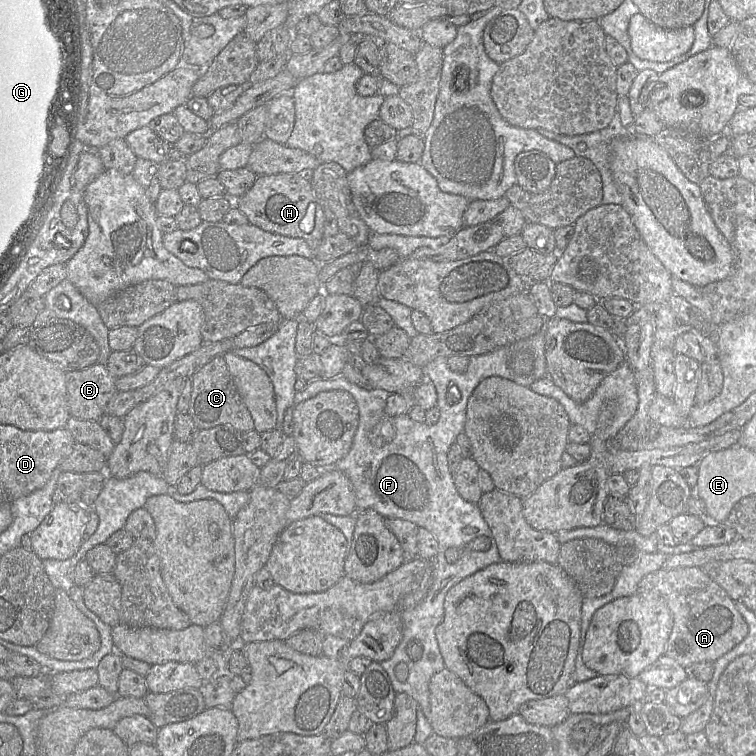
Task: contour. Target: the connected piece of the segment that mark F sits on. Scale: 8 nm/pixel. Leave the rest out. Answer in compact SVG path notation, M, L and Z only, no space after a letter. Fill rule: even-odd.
M504 346L486 354L470 356L468 367L462 373L449 368L448 357L438 357L426 364L422 368L424 379L431 381L436 388L437 408L440 413L439 420L434 425L416 422L407 414L395 417L387 415L386 395L390 393L362 388L348 381L343 375L311 380L304 390L294 395L295 405L329 390L345 390L353 396L359 409L358 427L349 452L329 469L341 471L351 481L357 512L374 510L384 518L409 520L418 527L426 528L438 542L437 554L433 559L433 584L419 604L412 609L401 611L403 619L401 642L391 658L380 663L387 672L394 691L397 694L407 693L412 696L429 722L431 717L429 683L434 674L446 668L435 635L436 627L444 619L446 594L464 578L488 565L502 561L491 530L478 505L460 496L448 467L449 448L456 437L464 431L467 402L471 393L487 377L497 376L511 380L537 394L555 399L563 406L571 424L579 425L590 435L608 441L632 418L638 407L636 378L627 361L622 362L615 371L608 374L587 401L577 403L547 376L534 381L532 371L528 375L514 374L509 368L510 353L510 348ZM452 386L460 392L460 400L456 404L448 404L446 400L447 392ZM603 405L613 406L613 420L609 425L614 426L609 430L597 429L597 420ZM479 536L490 539L487 550L477 551L471 548L471 543ZM412 641L418 642L423 647L423 656L420 660L412 660L407 653L408 643ZM400 663L405 663L408 668L405 681L399 681L395 675L395 668Z

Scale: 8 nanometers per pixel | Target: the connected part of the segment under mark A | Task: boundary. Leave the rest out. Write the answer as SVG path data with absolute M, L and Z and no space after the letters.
M701 567L659 569L639 582L640 595L659 595L673 616L673 627L665 654L681 666L702 661L714 662L739 644L748 633L748 625L736 609L733 599Z

